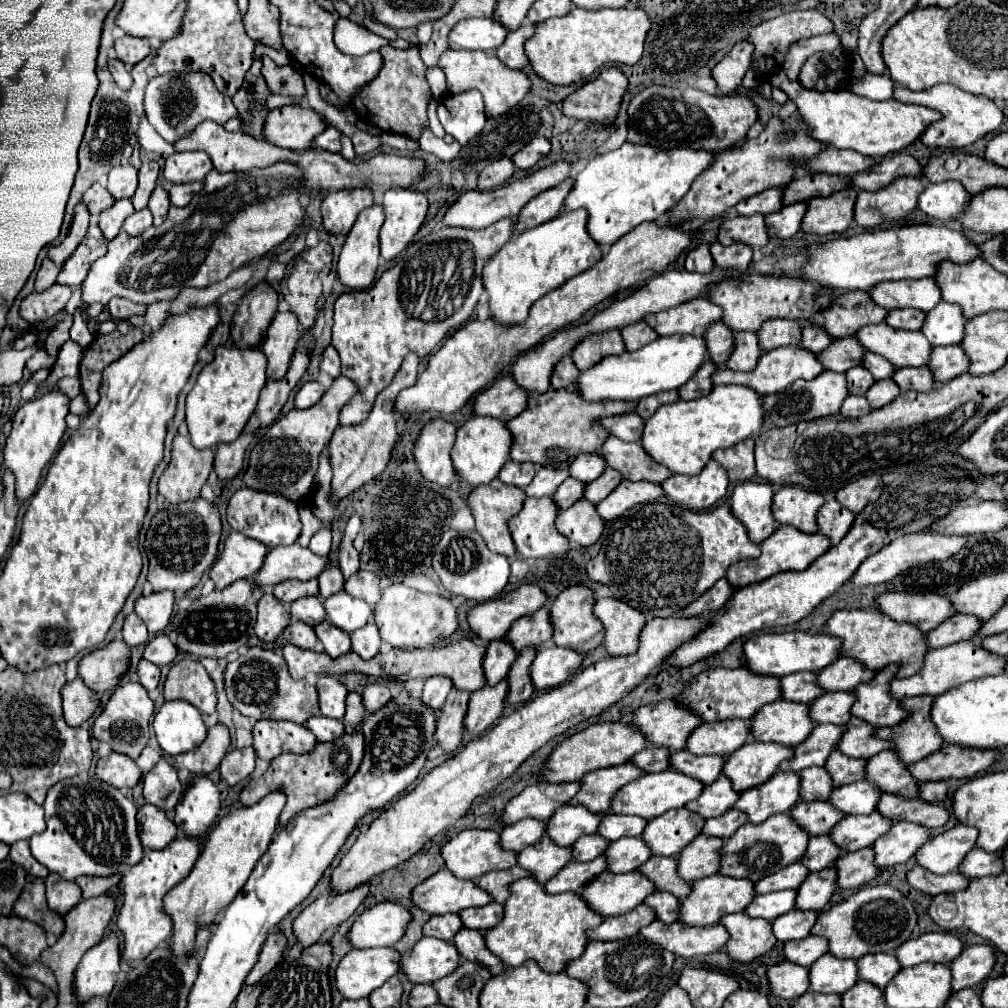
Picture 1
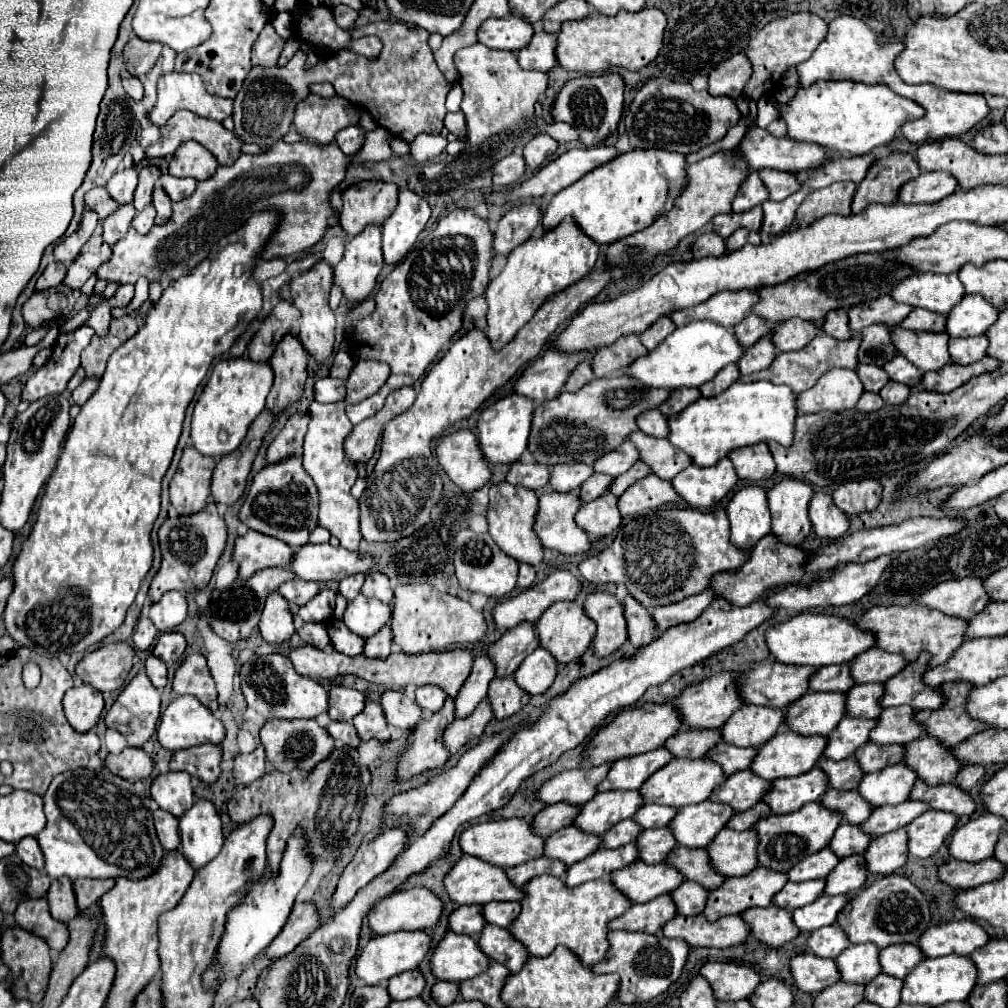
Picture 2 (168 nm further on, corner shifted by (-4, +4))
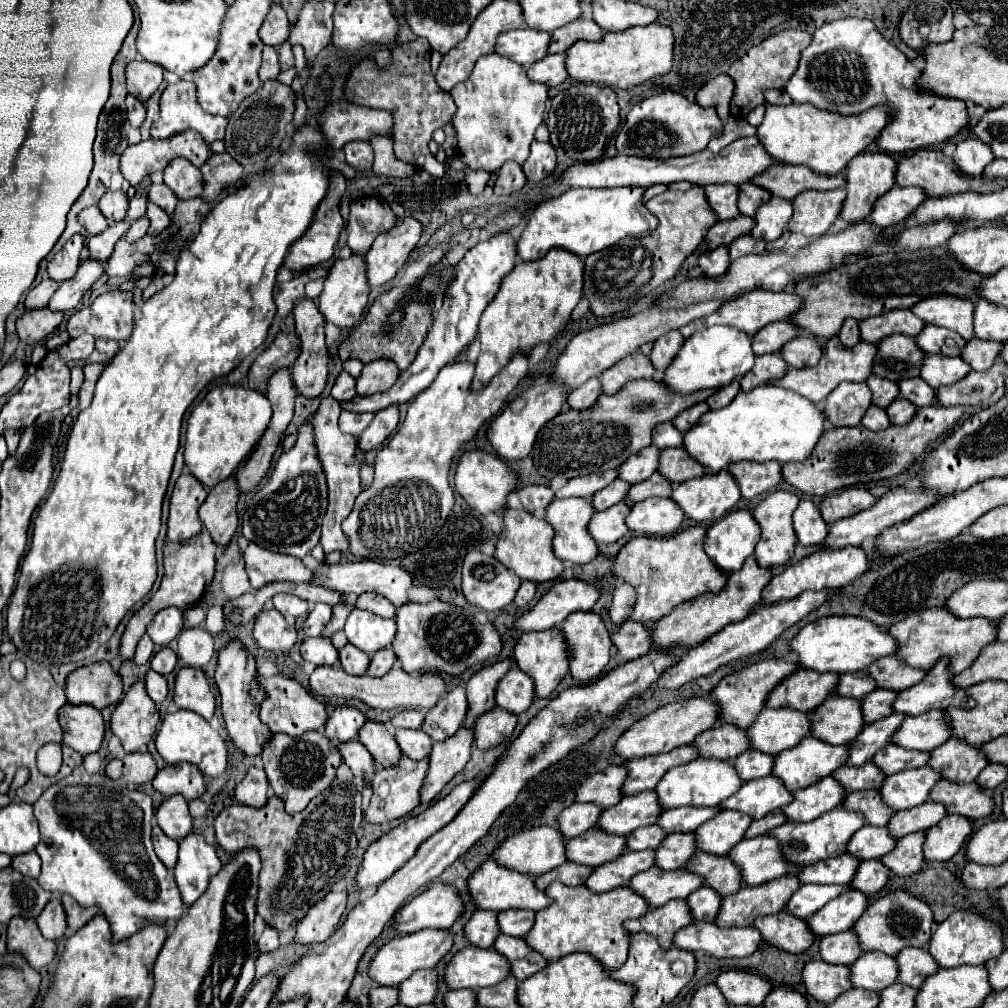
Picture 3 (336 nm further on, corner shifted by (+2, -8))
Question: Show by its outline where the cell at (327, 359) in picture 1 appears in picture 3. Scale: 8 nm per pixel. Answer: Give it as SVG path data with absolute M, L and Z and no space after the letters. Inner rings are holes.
M341 372L337 378L335 378L335 384L331 388L331 396L335 400L351 400L355 396L355 378L347 372Z

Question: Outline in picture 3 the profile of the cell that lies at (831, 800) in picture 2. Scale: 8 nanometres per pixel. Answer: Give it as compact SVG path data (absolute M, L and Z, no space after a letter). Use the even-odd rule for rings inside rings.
M877 790L851 792L845 796L845 804L841 804L841 808L851 812L861 812L865 816L865 824L869 826L885 826L893 816L893 810L881 802Z

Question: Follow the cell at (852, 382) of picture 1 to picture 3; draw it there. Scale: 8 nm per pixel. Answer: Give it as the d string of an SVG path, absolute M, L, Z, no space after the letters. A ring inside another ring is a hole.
M869 376L867 378L867 384L869 384L869 390L873 392L873 404L875 406L889 406L897 394L899 394L899 388L895 382L891 380L883 380L883 378L877 378L877 376Z

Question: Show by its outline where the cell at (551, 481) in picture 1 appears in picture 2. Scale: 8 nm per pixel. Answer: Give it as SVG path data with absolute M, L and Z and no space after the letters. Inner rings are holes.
M559 464L555 466L549 484L557 492L575 492L589 476L593 476L589 464Z

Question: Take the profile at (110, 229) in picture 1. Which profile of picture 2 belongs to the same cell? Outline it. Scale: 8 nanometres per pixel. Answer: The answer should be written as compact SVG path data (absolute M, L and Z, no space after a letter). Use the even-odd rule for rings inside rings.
M123 204L123 206L119 206L111 216L107 216L107 218L103 220L103 240L105 240L109 246L113 246L115 242L119 242L121 236L127 234L133 216L135 216L133 204Z

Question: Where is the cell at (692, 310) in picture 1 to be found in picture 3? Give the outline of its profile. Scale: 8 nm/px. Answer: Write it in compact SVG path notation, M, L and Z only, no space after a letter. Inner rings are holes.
M755 290L755 292L747 292L737 300L725 302L717 312L713 312L709 318L701 318L701 320L693 320L689 324L689 330L701 330L707 328L709 324L723 324L723 326L731 326L731 328L741 328L741 332L749 332L749 336L753 336L757 330L761 330L763 326L777 322L777 320L787 320L791 316L791 312L795 312L801 306L801 298L791 294L791 292L765 292L765 290Z

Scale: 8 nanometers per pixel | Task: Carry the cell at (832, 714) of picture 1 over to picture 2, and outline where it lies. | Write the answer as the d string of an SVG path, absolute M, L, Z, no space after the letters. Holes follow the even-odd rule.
M855 684L855 688L847 692L847 714L857 718L877 718L883 710L879 704L883 692L883 684Z

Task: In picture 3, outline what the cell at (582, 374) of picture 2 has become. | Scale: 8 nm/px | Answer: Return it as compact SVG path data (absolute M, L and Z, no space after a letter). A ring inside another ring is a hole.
M589 378L581 388L573 390L567 398L567 404L573 408L573 410L585 410L589 406L595 404L597 396L601 394L601 382L599 378Z

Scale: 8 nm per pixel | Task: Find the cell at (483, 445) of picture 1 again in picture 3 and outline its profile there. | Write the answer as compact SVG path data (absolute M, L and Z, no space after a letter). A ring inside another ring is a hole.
M539 384L539 386L533 386L533 388L525 390L517 398L513 398L503 408L503 412L499 412L499 416L495 416L489 422L489 426L485 430L485 436L491 444L491 448L495 450L495 454L503 460L521 460L521 458L525 458L531 452L535 436L541 430L541 426L547 420L551 420L553 416L559 414L565 400L567 400L567 390L563 390L555 384Z

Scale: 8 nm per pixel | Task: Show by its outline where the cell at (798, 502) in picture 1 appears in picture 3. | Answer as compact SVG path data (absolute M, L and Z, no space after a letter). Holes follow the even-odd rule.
M777 490L777 492L771 492L767 494L767 498L753 510L753 516L757 520L757 524L761 526L761 540L755 548L755 558L761 566L783 566L787 564L791 558L793 558L793 552L795 552L795 544L797 544L797 536L793 532L793 522L791 522L791 516L795 512L799 504L799 496L793 494L793 492L785 492L785 490Z

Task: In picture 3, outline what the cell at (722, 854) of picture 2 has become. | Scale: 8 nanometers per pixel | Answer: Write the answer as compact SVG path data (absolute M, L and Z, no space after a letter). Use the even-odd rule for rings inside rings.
M771 836L741 840L741 844L735 844L727 856L737 864L737 868L741 868L741 882L747 886L757 886L767 880L799 872L799 868L793 868L789 862L785 864L779 844Z

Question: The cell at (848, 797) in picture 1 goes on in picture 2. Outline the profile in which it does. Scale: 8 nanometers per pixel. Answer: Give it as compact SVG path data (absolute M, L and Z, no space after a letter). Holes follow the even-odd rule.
M899 762L895 766L887 766L879 772L867 774L863 784L859 784L859 794L873 806L887 806L887 804L901 804L909 798L913 784L917 780L917 772Z

